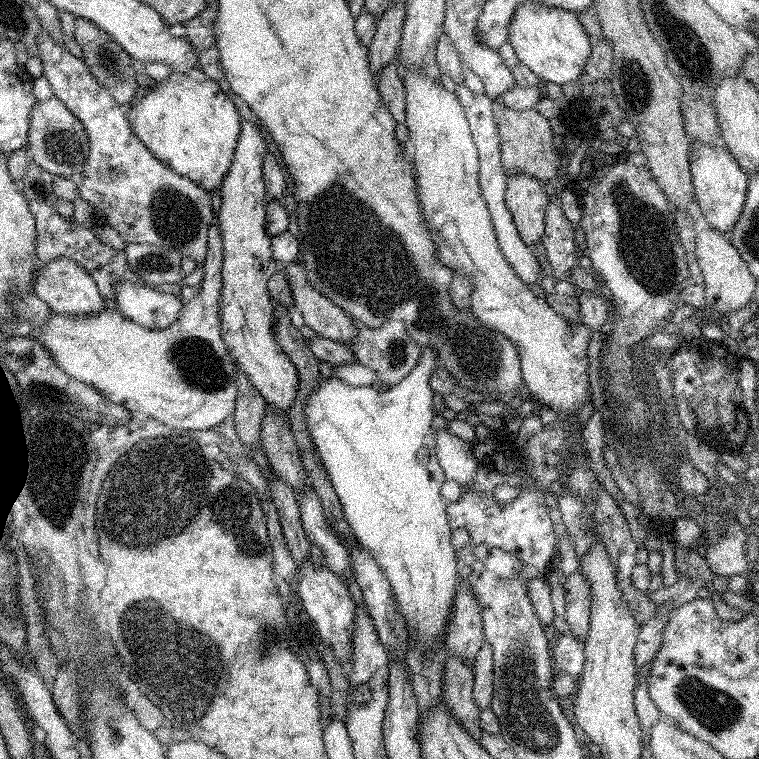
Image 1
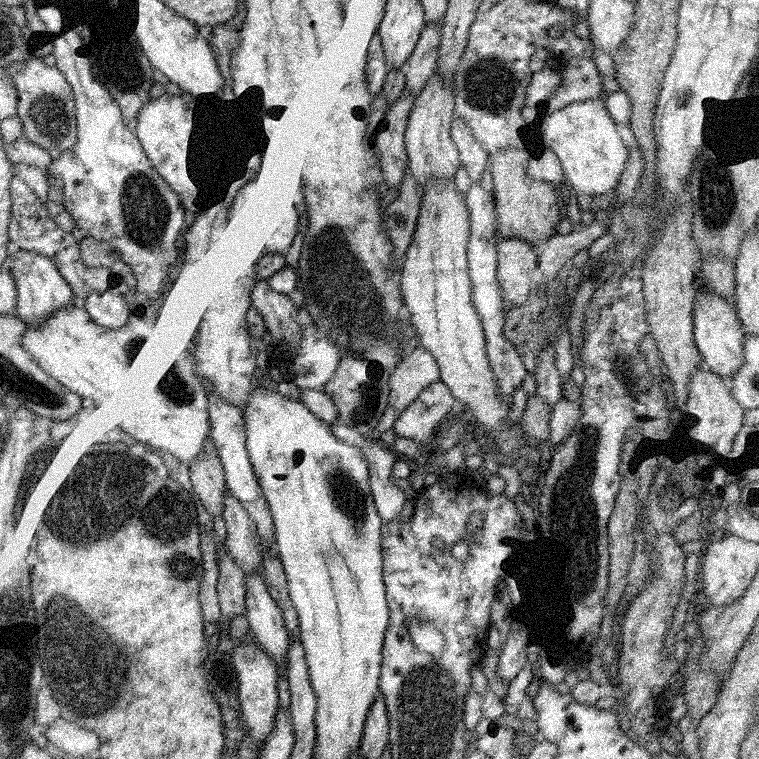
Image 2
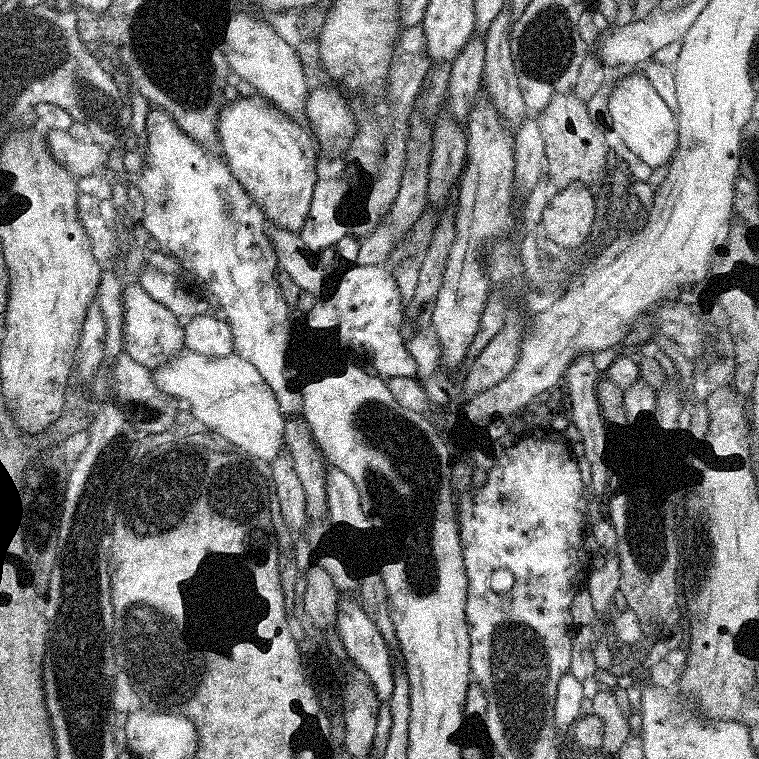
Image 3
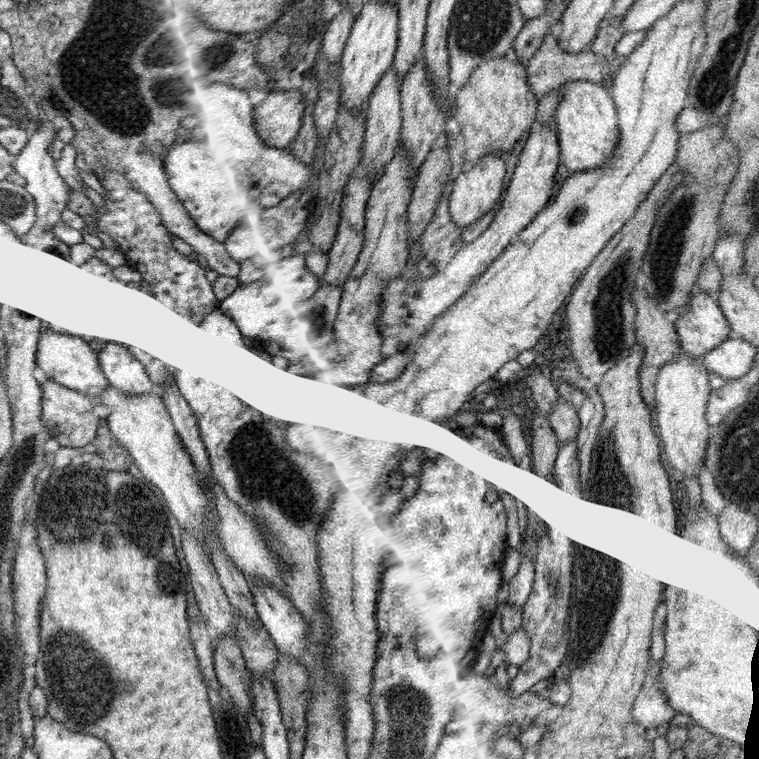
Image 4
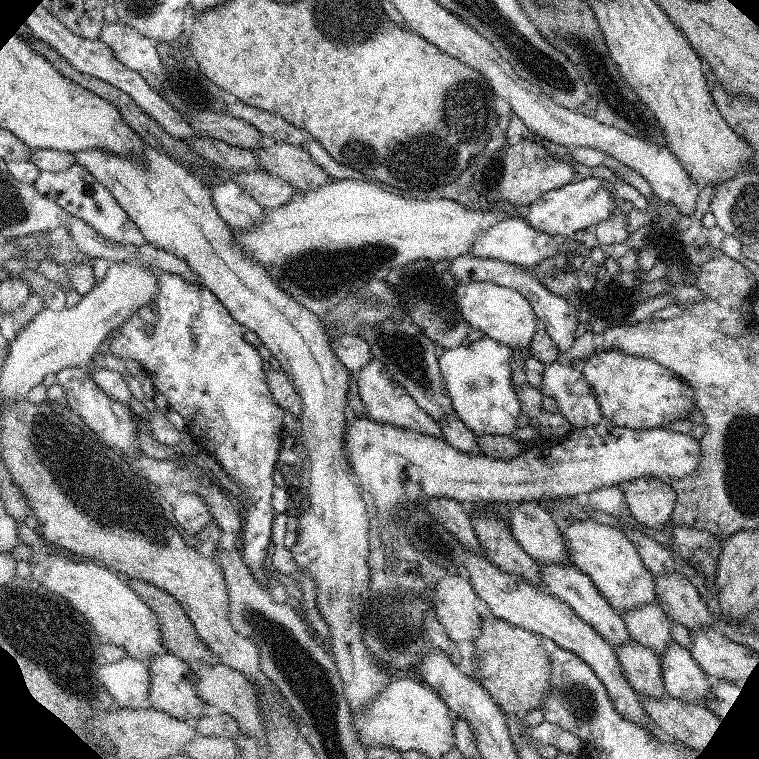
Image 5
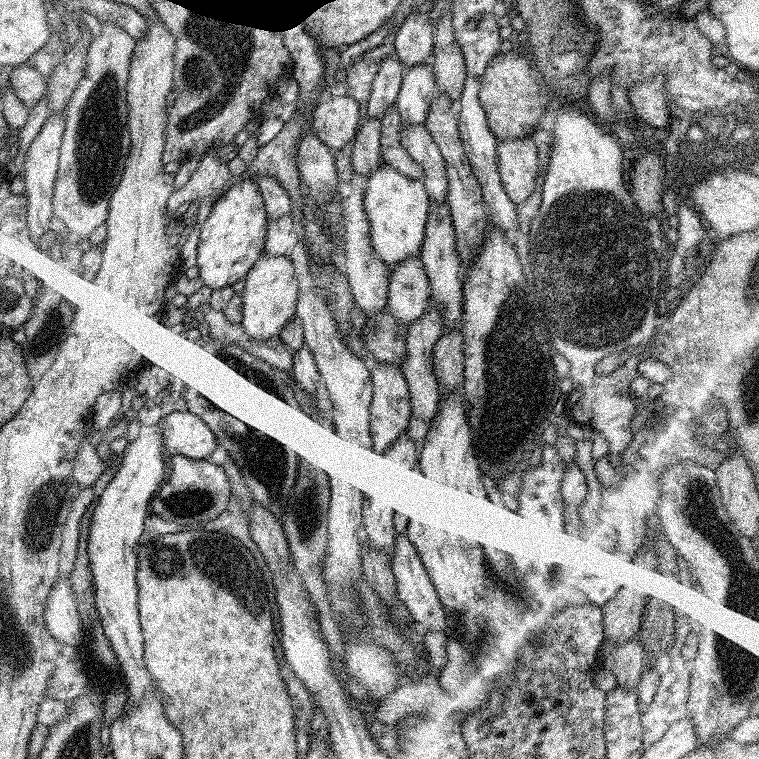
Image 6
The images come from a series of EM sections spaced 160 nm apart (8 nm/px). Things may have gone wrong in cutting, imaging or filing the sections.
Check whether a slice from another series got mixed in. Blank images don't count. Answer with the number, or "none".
none

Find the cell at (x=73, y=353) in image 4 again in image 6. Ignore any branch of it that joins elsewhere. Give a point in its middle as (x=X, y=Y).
(x=186, y=434)

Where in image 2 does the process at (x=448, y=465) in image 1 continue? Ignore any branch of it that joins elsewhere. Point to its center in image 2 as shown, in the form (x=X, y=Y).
(x=389, y=500)

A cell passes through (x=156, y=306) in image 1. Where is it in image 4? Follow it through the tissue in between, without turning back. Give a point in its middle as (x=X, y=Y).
(x=120, y=367)

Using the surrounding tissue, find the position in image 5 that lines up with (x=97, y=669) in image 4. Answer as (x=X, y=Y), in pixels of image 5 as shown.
(x=346, y=36)

